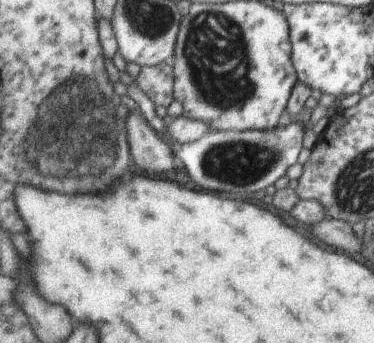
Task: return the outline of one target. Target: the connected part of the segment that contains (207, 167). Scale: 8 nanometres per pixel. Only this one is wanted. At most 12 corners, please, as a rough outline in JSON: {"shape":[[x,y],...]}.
{"shape":[[301,125],[167,142],[205,189],[245,195],[279,179]]}

